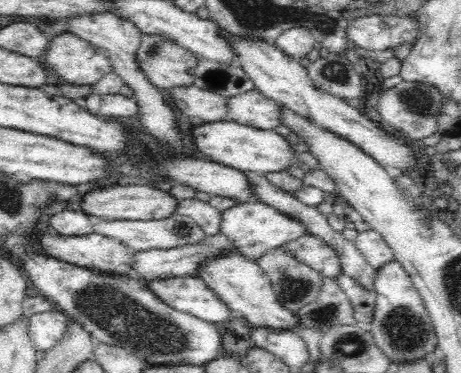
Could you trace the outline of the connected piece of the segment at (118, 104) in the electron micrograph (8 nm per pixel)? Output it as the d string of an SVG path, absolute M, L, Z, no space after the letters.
M93 93L83 98L81 102L89 113L102 118L135 117L138 113L135 99L119 93L113 95Z

